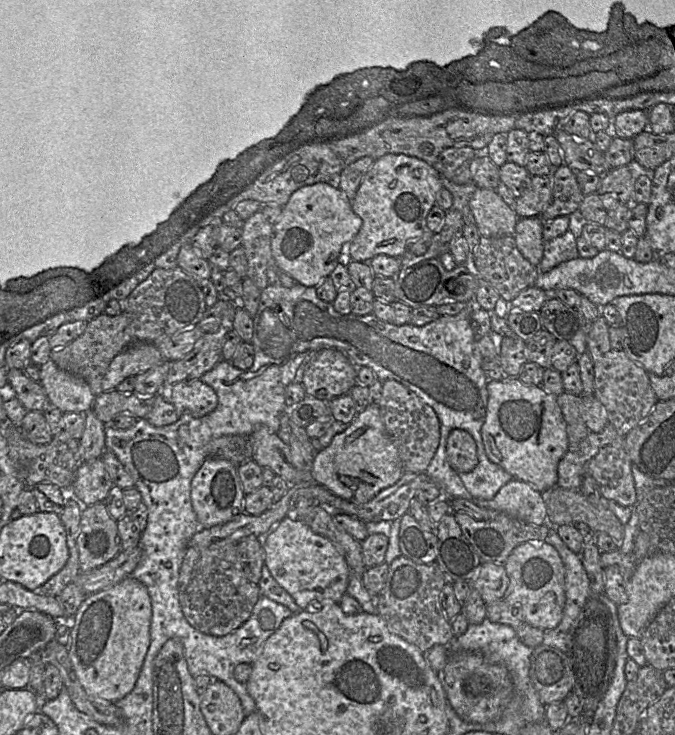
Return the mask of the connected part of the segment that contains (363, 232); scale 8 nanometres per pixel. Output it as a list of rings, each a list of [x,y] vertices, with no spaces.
[[[386,154],[376,159],[362,179],[356,196],[351,201],[354,213],[362,220],[362,226],[349,245],[352,261],[369,262],[379,254],[400,258],[407,247],[418,240],[427,230],[426,218],[431,208],[436,205],[437,193],[443,188],[436,169],[418,159],[404,154]]]

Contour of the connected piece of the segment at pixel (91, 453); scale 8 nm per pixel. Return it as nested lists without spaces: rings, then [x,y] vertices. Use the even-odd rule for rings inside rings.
[[[92,408],[85,412],[85,428],[79,441],[80,462],[100,458],[105,446],[106,424],[100,421]]]

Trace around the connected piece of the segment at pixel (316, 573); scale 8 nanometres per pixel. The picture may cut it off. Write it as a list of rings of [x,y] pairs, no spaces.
[[[286,516],[263,540],[263,549],[264,565],[302,610],[317,608],[322,604],[340,604],[347,591],[351,570],[333,543],[313,532],[303,520]]]

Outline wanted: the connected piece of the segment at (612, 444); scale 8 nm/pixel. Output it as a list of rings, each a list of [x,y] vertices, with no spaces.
[[[611,424],[600,433],[590,432],[577,450],[568,450],[558,463],[557,487],[579,490],[585,475],[592,476],[599,485],[603,498],[612,500],[623,507],[634,507],[637,503],[631,461],[625,452],[624,437],[619,435]]]

